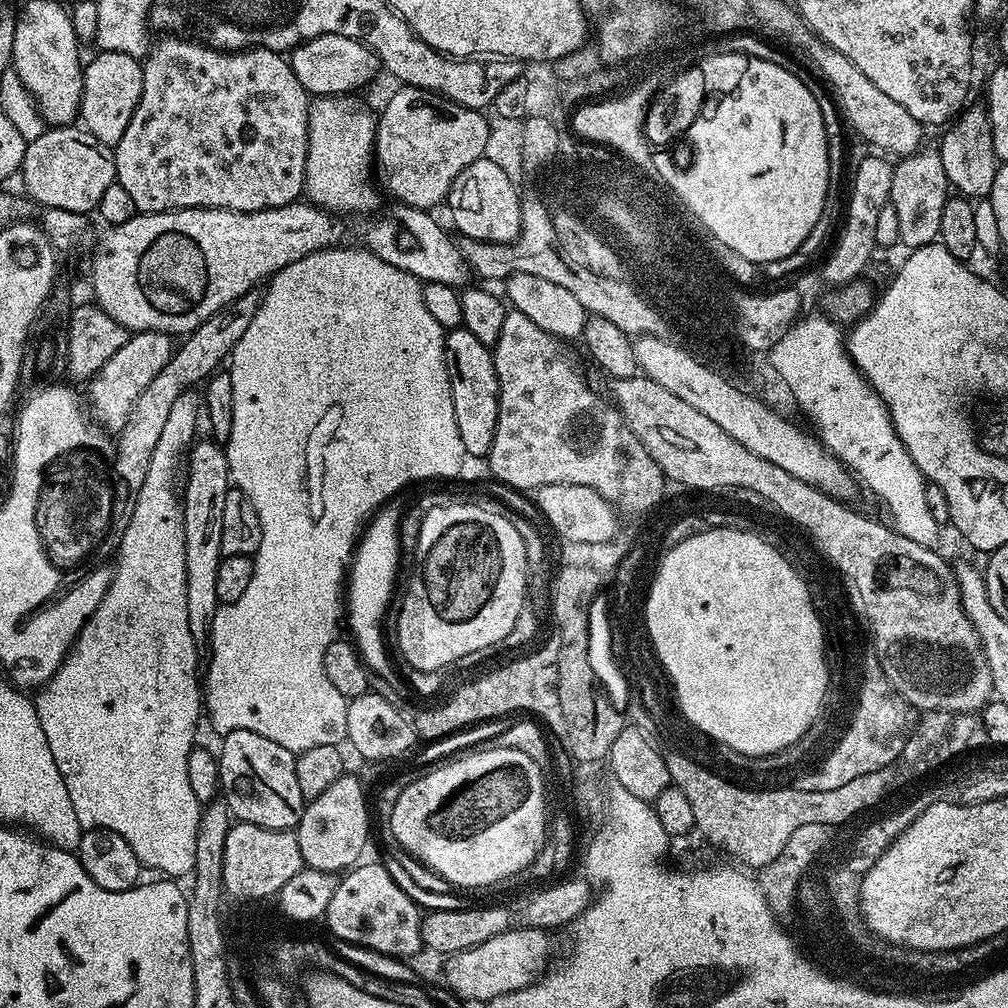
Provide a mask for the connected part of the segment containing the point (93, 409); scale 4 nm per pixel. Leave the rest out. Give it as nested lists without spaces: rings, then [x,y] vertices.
[[[133,332],[127,342],[118,350],[118,354],[110,357],[110,362],[102,366],[91,380],[87,381],[88,396],[86,392],[86,404],[90,409],[90,415],[101,429],[108,434],[119,434],[122,426],[126,426],[126,418],[130,415],[130,406],[150,386],[150,381],[166,362],[170,362],[174,351],[173,337],[167,332]]]

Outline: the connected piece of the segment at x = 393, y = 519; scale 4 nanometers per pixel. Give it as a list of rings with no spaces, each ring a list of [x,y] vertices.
[[[386,502],[371,520],[368,521],[357,545],[350,565],[350,575],[346,580],[346,624],[352,627],[350,633],[360,656],[371,671],[377,672],[381,676],[388,676],[388,680],[402,680],[401,673],[395,663],[388,661],[388,648],[384,645],[384,615],[388,612],[388,603],[392,600],[392,587],[396,584],[396,576],[400,572],[400,517],[402,508],[396,502]]]

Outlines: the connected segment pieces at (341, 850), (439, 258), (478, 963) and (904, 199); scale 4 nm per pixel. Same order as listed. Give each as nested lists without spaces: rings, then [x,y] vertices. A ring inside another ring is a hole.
[[[351,774],[339,776],[326,790],[322,790],[322,794],[318,794],[318,798],[307,801],[300,823],[294,829],[298,838],[298,850],[302,850],[305,865],[333,874],[351,869],[363,857],[360,855],[368,844],[368,810],[370,814],[370,800],[364,797],[364,788],[359,778]]]
[[[401,203],[392,207],[396,208],[373,215],[369,219],[373,220],[361,230],[363,247],[382,258],[382,262],[390,262],[390,266],[398,266],[398,270],[406,270],[411,276],[417,276],[421,282],[442,282],[454,289],[467,285],[470,277],[468,261],[462,248],[448,237],[449,229],[444,229],[432,217],[431,211]]]
[[[509,926],[505,932],[494,934],[494,938],[486,938],[486,942],[478,942],[478,946],[470,946],[461,952],[451,953],[447,957],[448,965],[444,968],[444,980],[464,1000],[481,1000],[487,1002],[498,998],[502,994],[510,994],[514,990],[529,988],[544,975],[549,967],[548,936],[543,928],[527,926]]]
[[[921,147],[919,152],[897,159],[892,170],[890,207],[898,217],[898,238],[903,247],[924,248],[936,244],[942,226],[942,206],[946,206],[950,185],[943,170],[942,158],[935,147]]]

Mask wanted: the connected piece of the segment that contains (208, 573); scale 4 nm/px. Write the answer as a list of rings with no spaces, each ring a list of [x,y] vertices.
[[[211,438],[197,439],[187,449],[188,478],[182,482],[184,541],[186,542],[186,618],[190,618],[190,634],[197,645],[209,643],[212,619],[220,607],[218,598],[218,566],[222,550],[222,505],[230,487],[228,453]]]

